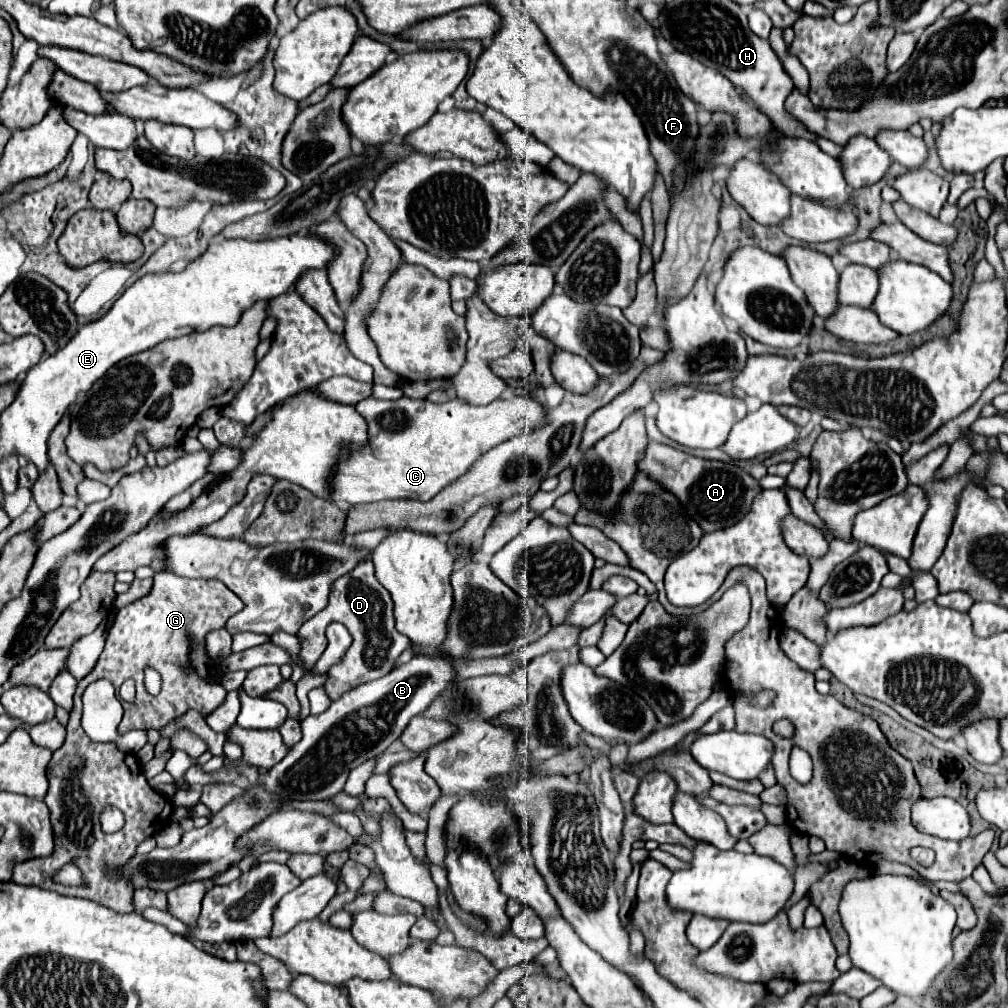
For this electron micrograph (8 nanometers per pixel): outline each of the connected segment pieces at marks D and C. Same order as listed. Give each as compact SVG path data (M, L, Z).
M371 558L361 560L349 574L343 574L341 578L337 578L331 586L329 606L325 606L321 612L307 620L297 632L297 638L301 642L301 658L307 668L311 668L319 660L323 650L327 648L325 628L327 624L334 621L345 624L353 642L349 650L345 652L345 656L337 664L333 664L328 672L331 680L325 682L325 690L331 700L337 700L343 692L363 682L381 678L387 672L391 672L393 660L397 660L397 656L409 646L409 638L395 630L393 600L391 600L391 594L377 582Z
M407 396L399 400L365 398L357 404L357 412L367 420L369 446L337 468L337 478L333 480L335 496L331 498L351 506L393 498L431 500L465 476L497 444L549 424L547 408L531 396L497 398L485 406L469 404L457 396L443 404Z

